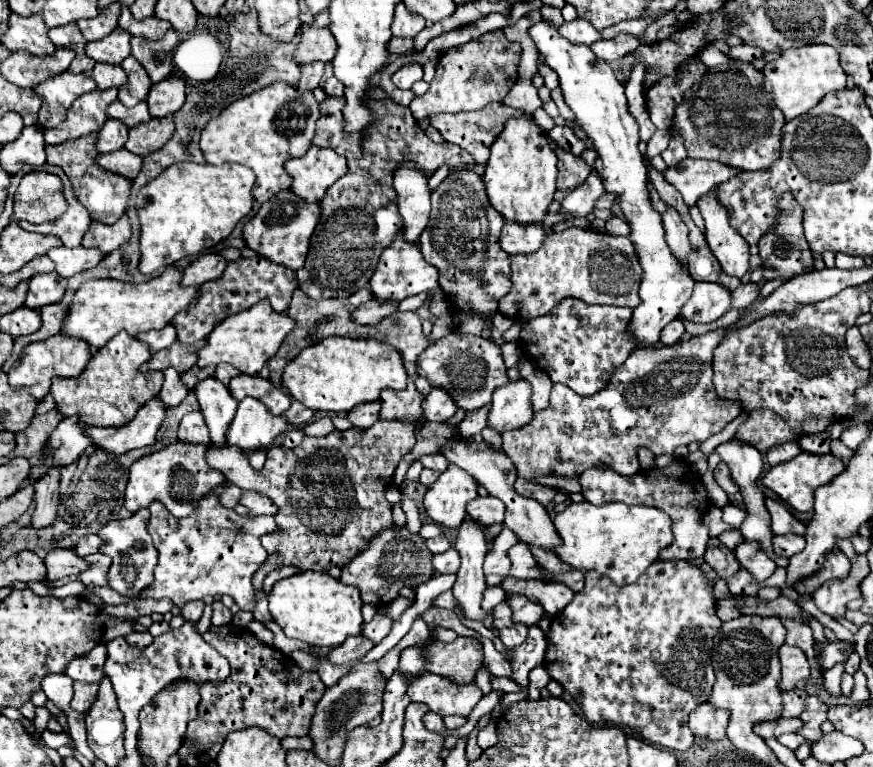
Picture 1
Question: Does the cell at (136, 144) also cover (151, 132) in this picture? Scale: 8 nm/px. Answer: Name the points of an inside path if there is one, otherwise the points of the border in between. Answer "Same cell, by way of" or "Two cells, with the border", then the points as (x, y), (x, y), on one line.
Same cell, by way of (146, 141)

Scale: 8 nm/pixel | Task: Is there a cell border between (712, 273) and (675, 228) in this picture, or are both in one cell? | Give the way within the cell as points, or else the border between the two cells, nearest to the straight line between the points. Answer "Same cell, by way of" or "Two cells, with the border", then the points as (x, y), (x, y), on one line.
Two cells, with the border (686, 264), (689, 250), (691, 250), (691, 245), (688, 239), (689, 233)

